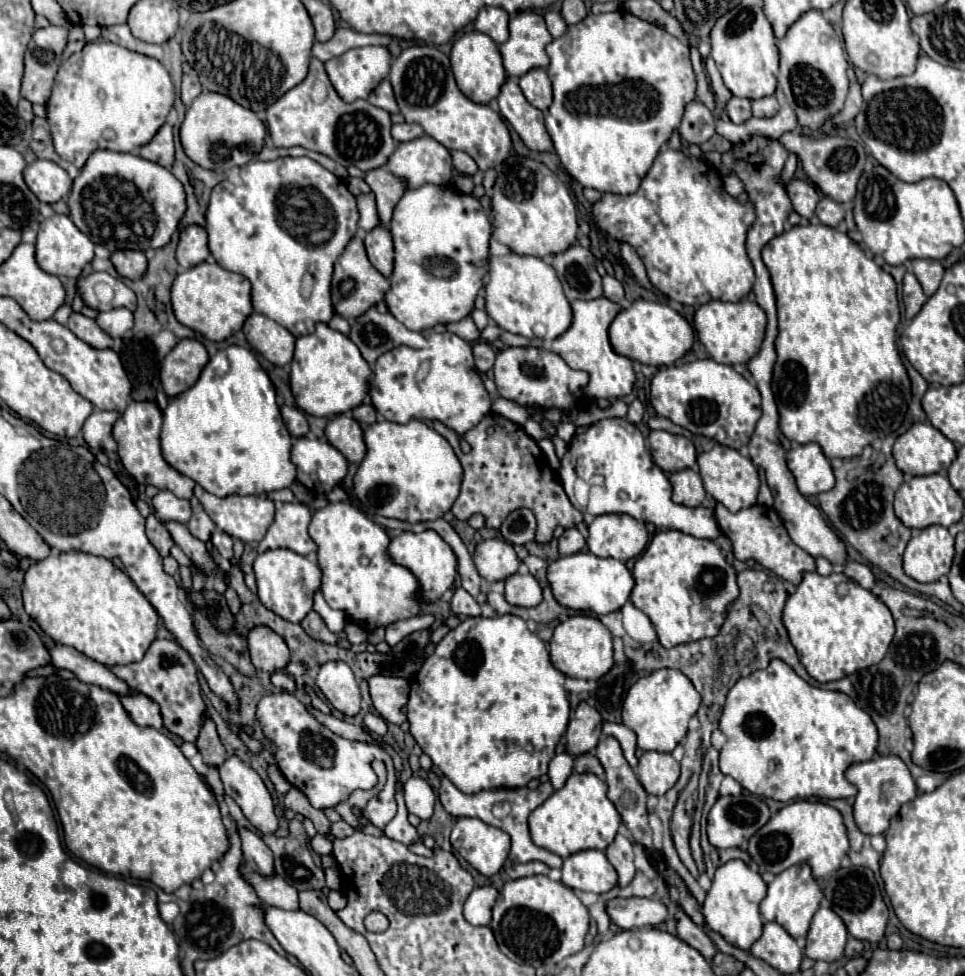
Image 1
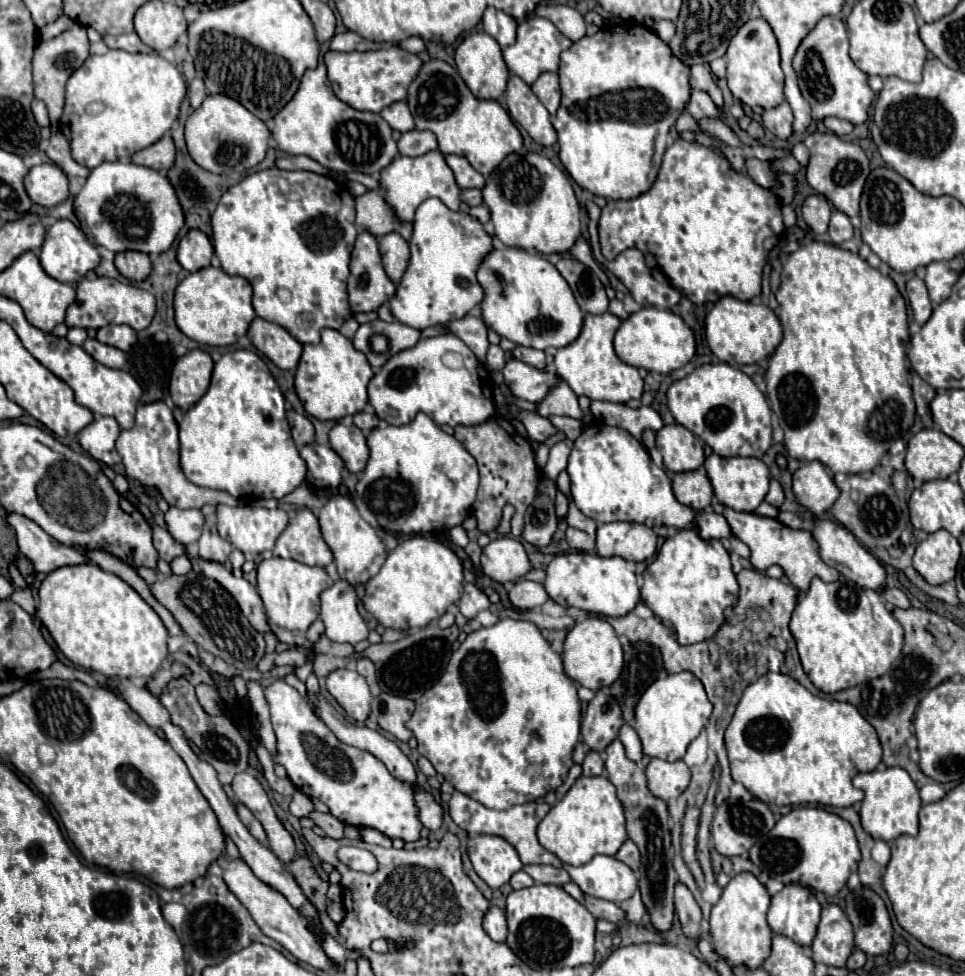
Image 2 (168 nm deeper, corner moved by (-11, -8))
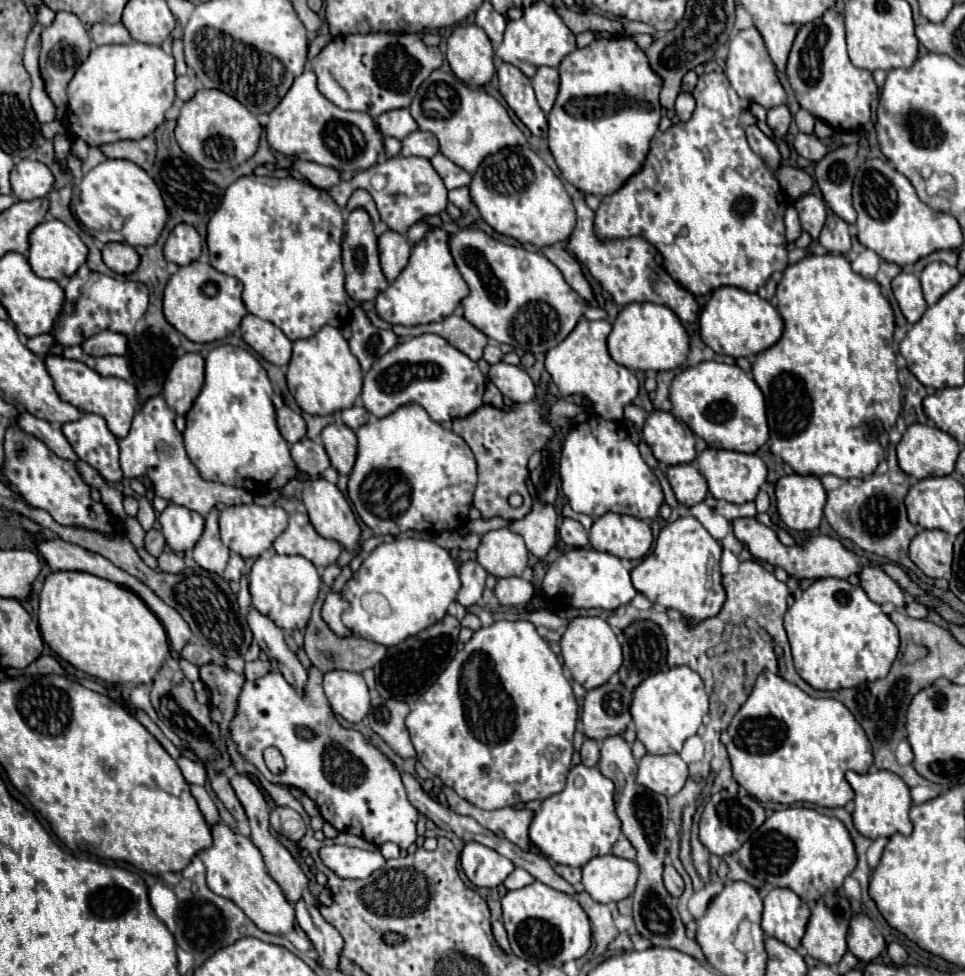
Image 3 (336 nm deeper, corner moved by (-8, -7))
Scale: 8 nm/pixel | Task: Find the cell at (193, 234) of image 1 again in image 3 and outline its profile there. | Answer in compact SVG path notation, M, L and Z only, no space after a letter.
M186 223L176 225L170 231L170 235L168 235L166 243L164 243L166 261L172 261L172 263L176 263L180 267L196 261L200 257L200 251L202 251L200 235L192 225L186 225Z

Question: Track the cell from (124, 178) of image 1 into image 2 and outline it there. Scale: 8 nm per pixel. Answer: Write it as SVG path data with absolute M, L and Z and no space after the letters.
M103 162L93 168L85 186L75 196L75 214L91 240L115 254L127 250L163 254L185 224L173 184L157 170L133 162Z

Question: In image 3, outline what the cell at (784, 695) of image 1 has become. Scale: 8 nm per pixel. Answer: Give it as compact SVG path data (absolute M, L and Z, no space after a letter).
M764 671L748 701L728 727L728 755L734 779L758 801L782 805L814 803L844 807L854 791L844 779L848 769L864 773L872 765L872 749L864 729L836 699L814 699L794 683Z

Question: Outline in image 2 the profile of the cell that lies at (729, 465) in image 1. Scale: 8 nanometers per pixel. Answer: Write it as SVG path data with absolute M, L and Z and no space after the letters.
M711 454L705 460L707 476L713 484L715 496L723 506L729 506L737 512L753 512L769 492L769 468L759 458L743 458L743 456L719 456Z

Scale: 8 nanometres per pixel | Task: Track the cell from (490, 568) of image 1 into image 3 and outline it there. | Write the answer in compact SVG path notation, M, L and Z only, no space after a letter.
M508 527L484 533L476 555L478 563L496 577L522 575L528 565L528 549L524 539Z

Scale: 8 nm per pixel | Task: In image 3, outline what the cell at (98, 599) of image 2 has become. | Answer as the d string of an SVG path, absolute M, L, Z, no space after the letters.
M50 573L40 591L38 625L46 645L62 661L112 685L152 683L170 653L166 631L144 601L136 593L90 573Z

